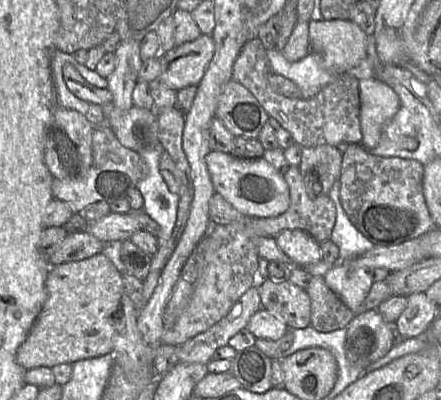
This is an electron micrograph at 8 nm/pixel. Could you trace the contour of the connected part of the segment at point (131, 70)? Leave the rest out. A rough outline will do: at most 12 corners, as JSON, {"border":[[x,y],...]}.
{"border":[[124,40],[107,78],[113,105],[127,111],[143,64],[141,42]]}

